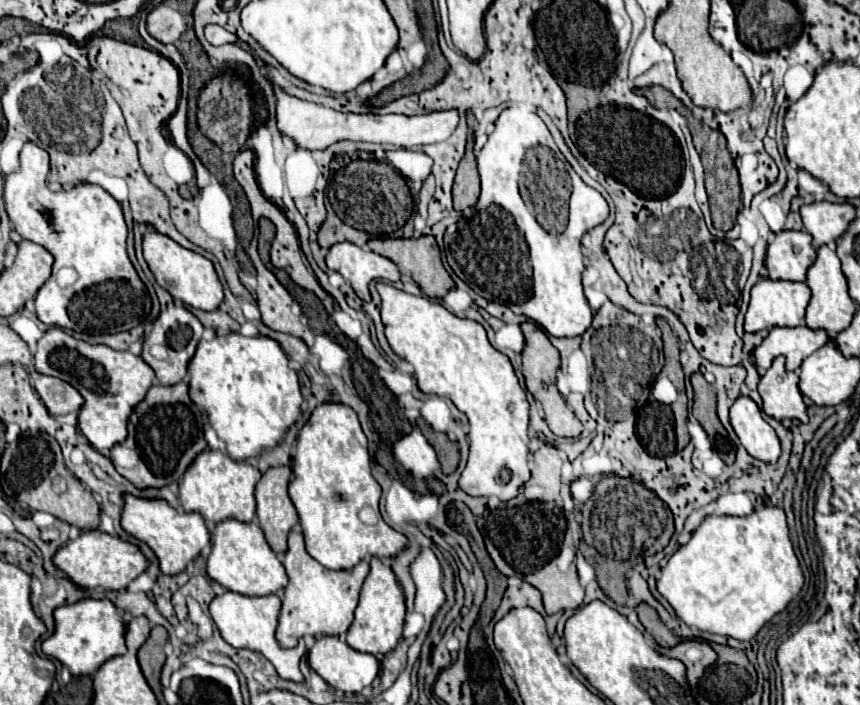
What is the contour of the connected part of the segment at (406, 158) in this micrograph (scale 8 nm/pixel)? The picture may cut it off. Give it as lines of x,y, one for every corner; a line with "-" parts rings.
393,150
387,152
387,160
411,182
423,182
431,174
433,160
423,152
413,150

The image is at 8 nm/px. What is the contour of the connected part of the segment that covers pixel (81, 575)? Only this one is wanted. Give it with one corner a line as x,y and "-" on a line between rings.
99,530
83,532
77,540
69,540
65,546
57,550
53,556
53,564
65,572
65,576
79,588
91,590
91,588
103,588
103,590
123,590
131,580
135,580
145,568
149,566
147,558
141,554
141,550
125,542
117,536
103,534

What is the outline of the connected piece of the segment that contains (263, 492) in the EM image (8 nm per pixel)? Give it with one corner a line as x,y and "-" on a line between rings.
289,466
269,468
255,490
261,530
265,532
271,550
279,556
287,552
287,534
299,522
297,510
287,494
291,474

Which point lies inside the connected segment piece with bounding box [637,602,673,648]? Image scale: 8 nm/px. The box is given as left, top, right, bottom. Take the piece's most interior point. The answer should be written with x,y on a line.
648,617

